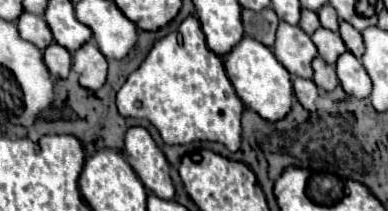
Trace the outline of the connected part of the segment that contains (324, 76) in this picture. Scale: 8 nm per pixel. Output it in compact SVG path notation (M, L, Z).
M315 57L313 59L313 83L325 91L333 91L339 83L337 79L337 73L335 73L335 67L321 61L321 57Z

